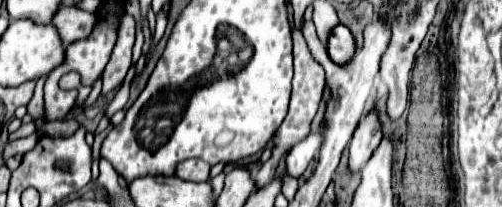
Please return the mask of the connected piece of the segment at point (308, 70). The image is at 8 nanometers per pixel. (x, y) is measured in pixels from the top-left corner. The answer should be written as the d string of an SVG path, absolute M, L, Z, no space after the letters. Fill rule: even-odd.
M292 24L292 38L294 38L294 82L292 82L292 98L290 98L290 110L288 116L284 118L284 122L280 124L280 128L274 132L274 148L272 148L272 156L270 160L262 166L262 170L256 174L256 188L264 186L266 182L270 182L274 178L274 172L280 164L280 160L292 150L292 146L296 142L302 142L308 134L310 134L310 122L318 112L320 106L320 98L322 98L322 88L324 88L324 68L320 62L316 62L316 58L312 56L306 38L302 34L302 30L298 26Z

